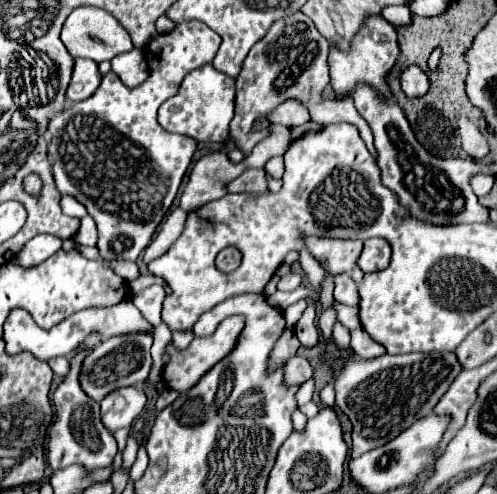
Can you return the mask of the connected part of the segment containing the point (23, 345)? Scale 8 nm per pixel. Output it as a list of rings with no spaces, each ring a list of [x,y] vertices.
[[[128,300],[128,302],[120,302],[112,308],[104,308],[104,310],[80,310],[76,314],[72,314],[70,318],[66,318],[64,322],[60,322],[58,326],[54,326],[52,330],[44,330],[40,328],[32,316],[26,312],[26,310],[12,310],[4,322],[4,342],[6,342],[6,352],[8,354],[20,354],[20,352],[32,352],[36,358],[48,362],[56,356],[66,356],[74,352],[74,348],[92,332],[92,330],[98,330],[102,332],[104,338],[110,338],[110,336],[116,336],[116,334],[128,334],[128,332],[138,332],[138,330],[148,330],[148,324],[146,320],[142,318],[140,310]]]

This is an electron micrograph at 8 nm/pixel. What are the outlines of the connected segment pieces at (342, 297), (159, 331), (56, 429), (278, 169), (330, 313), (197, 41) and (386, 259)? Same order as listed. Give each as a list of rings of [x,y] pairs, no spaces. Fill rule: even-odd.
[[[340,274],[334,278],[334,298],[346,306],[358,306],[358,284],[350,278],[350,274]]]
[[[162,322],[158,328],[154,328],[154,344],[152,344],[152,358],[154,358],[154,366],[150,372],[150,382],[156,384],[160,380],[160,372],[162,372],[162,350],[166,348],[166,344],[172,340],[172,332],[170,328]]]
[[[80,352],[70,358],[70,372],[64,382],[54,390],[54,408],[56,408],[56,422],[48,430],[48,464],[52,470],[66,468],[72,464],[82,466],[86,472],[94,472],[98,468],[106,468],[112,464],[116,456],[116,440],[100,420],[100,404],[94,402],[78,384],[78,374],[82,360],[88,352]]]
[[[276,156],[268,160],[264,166],[267,175],[275,179],[282,179],[284,173],[284,160],[282,156]]]
[[[330,306],[328,310],[322,312],[322,316],[320,316],[320,320],[318,320],[318,326],[320,326],[320,332],[322,332],[324,338],[330,338],[334,324],[336,324],[336,310]]]
[[[202,22],[178,24],[172,32],[160,34],[148,44],[146,58],[150,64],[150,76],[142,86],[128,88],[118,80],[114,72],[108,72],[102,78],[98,90],[90,98],[70,104],[70,108],[66,108],[62,114],[50,120],[48,154],[52,158],[52,172],[56,178],[56,186],[62,194],[70,194],[78,202],[82,202],[88,214],[96,220],[98,236],[100,236],[98,250],[104,258],[136,260],[138,254],[150,244],[156,226],[162,222],[164,214],[168,212],[180,188],[180,182],[192,162],[192,154],[196,152],[198,142],[184,134],[166,132],[158,124],[156,114],[160,104],[178,92],[182,78],[190,70],[212,62],[218,46],[220,46],[220,36],[208,26],[204,26]]]
[[[370,238],[364,242],[358,266],[364,272],[378,272],[390,264],[390,244],[384,238]]]

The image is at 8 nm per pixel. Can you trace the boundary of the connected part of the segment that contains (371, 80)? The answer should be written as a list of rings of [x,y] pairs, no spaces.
[[[370,18],[360,32],[356,34],[356,38],[352,40],[352,46],[348,52],[340,52],[330,48],[330,56],[328,56],[328,66],[330,66],[330,78],[332,78],[332,88],[336,96],[350,96],[358,84],[368,84],[374,90],[378,90],[382,96],[386,98],[394,98],[392,92],[388,90],[386,84],[386,74],[392,70],[392,66],[396,64],[400,56],[400,46],[398,46],[398,34],[396,28],[392,24],[388,24],[384,18]]]

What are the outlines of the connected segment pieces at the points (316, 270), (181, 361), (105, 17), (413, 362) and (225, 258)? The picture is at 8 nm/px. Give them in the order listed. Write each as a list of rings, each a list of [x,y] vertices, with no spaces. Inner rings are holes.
[[[306,248],[300,250],[300,264],[302,264],[302,268],[304,268],[304,272],[306,272],[310,284],[312,284],[316,290],[320,290],[320,288],[322,288],[322,282],[324,282],[324,278],[326,278],[326,272],[324,272],[324,268],[316,262],[316,258],[312,258],[312,254],[310,254]]]
[[[230,316],[230,318],[226,318],[226,320],[222,320],[222,322],[218,324],[218,328],[216,328],[216,332],[214,332],[212,336],[194,338],[194,340],[190,342],[190,346],[186,348],[186,352],[180,352],[180,350],[176,350],[176,348],[170,344],[170,346],[168,346],[170,362],[164,366],[164,372],[162,372],[166,384],[168,384],[170,388],[174,388],[176,392],[186,392],[186,390],[190,390],[216,362],[220,362],[222,358],[226,358],[226,356],[234,350],[234,346],[236,346],[236,342],[238,342],[238,336],[240,336],[242,330],[244,330],[244,318],[242,318],[242,316]]]
[[[80,6],[68,16],[62,28],[62,42],[68,46],[68,52],[74,58],[92,58],[96,63],[111,61],[118,54],[134,49],[130,34],[120,26],[120,22],[94,6]]]
[[[454,352],[432,354],[382,354],[378,358],[348,358],[336,378],[336,406],[352,422],[352,458],[384,446],[416,420],[428,416],[462,366]]]
[[[226,246],[216,258],[216,266],[222,272],[236,270],[240,266],[240,262],[242,262],[242,254],[240,254],[240,250],[236,250],[236,246]]]

